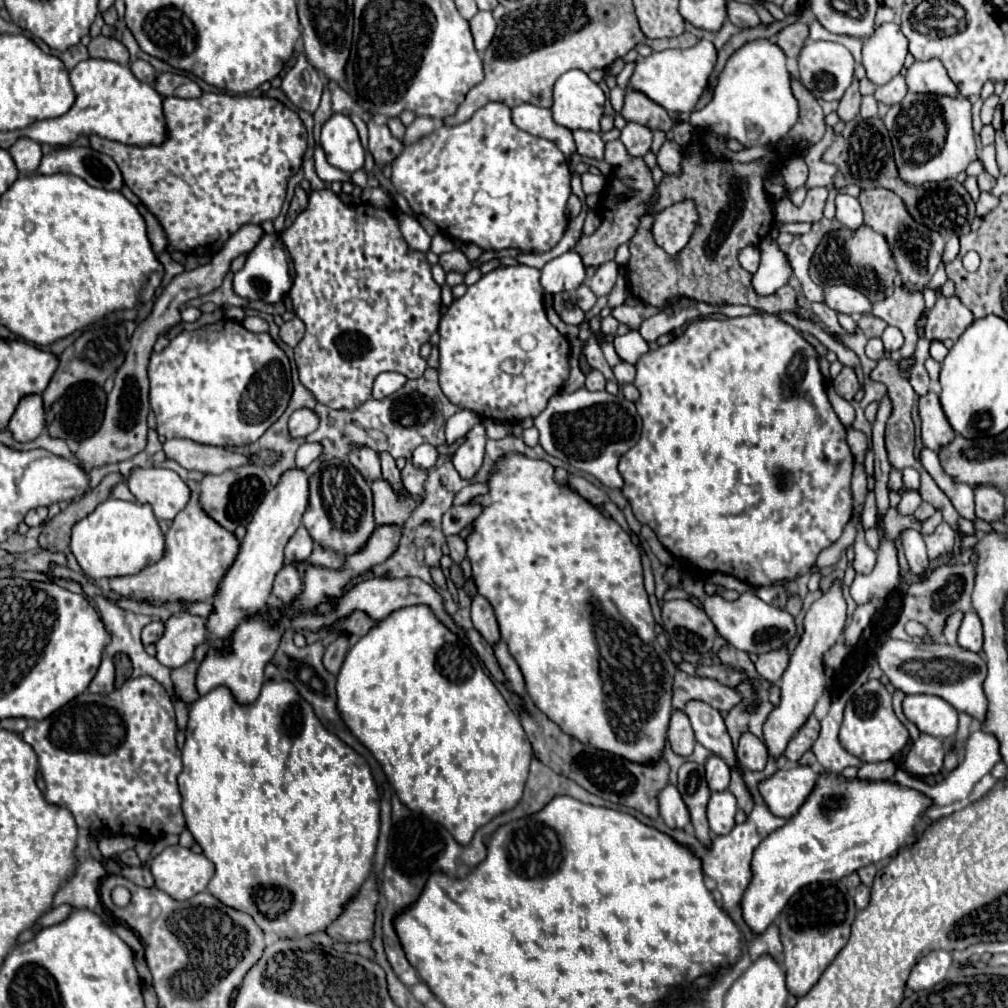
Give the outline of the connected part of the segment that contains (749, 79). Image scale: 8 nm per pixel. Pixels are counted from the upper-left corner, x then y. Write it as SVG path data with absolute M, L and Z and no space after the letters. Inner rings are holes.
M761 38L743 44L733 52L719 74L713 100L705 108L695 110L689 124L697 130L719 132L723 138L735 138L747 148L773 146L789 132L789 128L793 128L799 116L785 60L785 52L771 40ZM751 126L759 126L759 130Z

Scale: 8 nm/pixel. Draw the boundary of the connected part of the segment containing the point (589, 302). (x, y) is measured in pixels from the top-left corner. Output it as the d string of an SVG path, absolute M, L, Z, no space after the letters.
M581 284L579 288L577 288L577 302L579 302L579 306L587 312L587 310L591 310L593 308L593 304L595 304L595 300L597 300L597 296L593 294L593 290L589 288L589 286L585 286L585 284Z

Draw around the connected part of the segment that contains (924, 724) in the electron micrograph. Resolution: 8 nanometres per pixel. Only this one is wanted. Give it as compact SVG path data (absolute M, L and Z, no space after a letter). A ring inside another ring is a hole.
M913 694L903 700L903 714L921 732L935 738L951 738L957 732L957 710L939 696Z

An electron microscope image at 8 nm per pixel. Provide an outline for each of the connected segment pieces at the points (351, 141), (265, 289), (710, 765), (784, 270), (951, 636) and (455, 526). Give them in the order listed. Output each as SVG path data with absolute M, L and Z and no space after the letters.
M333 114L321 130L321 146L325 150L327 162L343 172L353 174L363 168L365 150L359 142L355 124L345 114Z
M265 234L261 238L261 244L257 244L257 248L253 248L253 252L249 252L249 258L247 258L243 270L239 270L235 274L233 288L239 296L245 296L249 300L265 300L269 304L275 304L275 302L283 300L285 294L289 292L289 288L293 284L293 274L295 274L293 260L291 260L289 250L281 242L281 238Z
M709 756L705 762L705 772L707 772L707 784L713 792L723 792L729 786L729 774L731 768L719 758L719 756Z
M761 240L761 264L759 270L753 274L753 288L757 294L767 296L773 294L777 288L785 286L793 274L789 266L789 258L785 250L775 240Z
M953 612L947 620L945 620L945 628L943 628L943 636L947 640L947 644L957 644L957 630L959 630L959 624L963 620L963 612Z
M463 504L463 506L453 506L445 516L443 516L443 532L447 536L459 534L465 526L469 526L479 514L481 514L481 504Z

